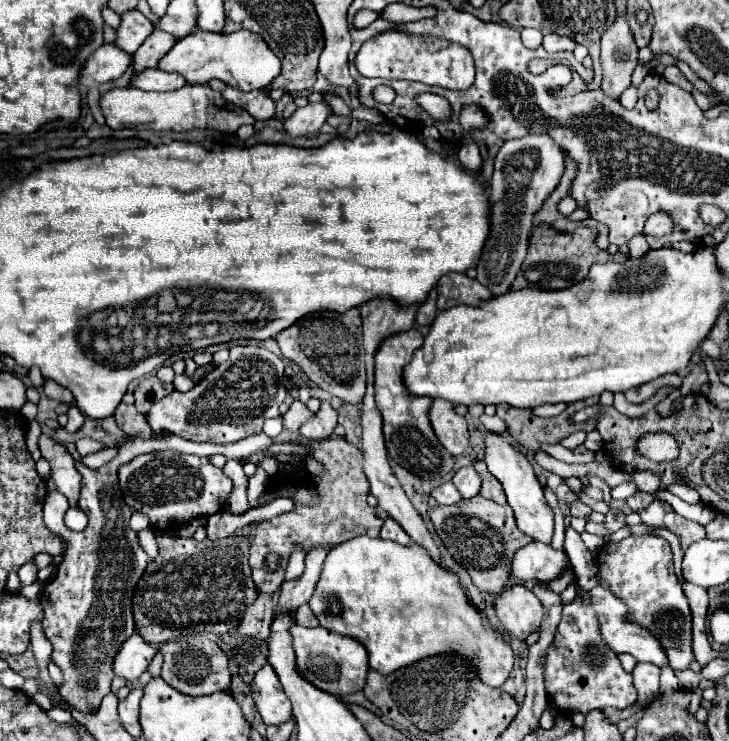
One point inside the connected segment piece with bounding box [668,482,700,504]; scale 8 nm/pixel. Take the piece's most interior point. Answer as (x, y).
(681, 490)

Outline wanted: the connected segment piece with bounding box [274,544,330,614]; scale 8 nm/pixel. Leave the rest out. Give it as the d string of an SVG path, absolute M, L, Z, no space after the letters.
M316 546L312 548L312 552L306 554L306 568L304 574L296 580L286 580L280 588L280 600L278 600L278 608L274 610L276 614L280 612L296 612L302 604L306 604L320 580L320 572L322 572L322 564L326 554L330 552L330 548Z

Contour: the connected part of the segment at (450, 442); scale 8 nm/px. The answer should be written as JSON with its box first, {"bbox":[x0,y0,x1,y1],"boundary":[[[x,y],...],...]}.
{"bbox":[428,400,468,454],"boundary":[[[434,400],[428,412],[430,424],[440,440],[440,444],[452,454],[464,454],[468,450],[468,426],[464,416],[454,412],[454,406],[446,400]]]}

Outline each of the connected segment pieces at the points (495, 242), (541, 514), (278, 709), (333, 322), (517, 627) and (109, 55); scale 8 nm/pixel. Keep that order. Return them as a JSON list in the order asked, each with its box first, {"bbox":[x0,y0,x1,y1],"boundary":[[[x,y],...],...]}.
[{"bbox":[476,134,564,296],"boundary":[[[528,134],[524,138],[508,140],[500,148],[494,174],[490,182],[490,234],[482,248],[482,256],[478,262],[476,280],[484,284],[494,296],[508,292],[514,282],[530,244],[532,218],[544,204],[546,196],[554,192],[560,178],[564,174],[564,154],[554,144],[550,136]]]},{"bbox":[484,434,554,544],"boundary":[[[490,434],[490,436],[486,436],[486,458],[484,458],[484,462],[488,464],[488,470],[492,472],[492,476],[496,476],[500,480],[500,484],[504,486],[508,504],[514,510],[514,518],[516,518],[520,532],[524,532],[526,536],[532,536],[534,542],[550,544],[552,536],[554,536],[554,512],[548,506],[548,502],[544,498],[544,488],[538,482],[538,478],[536,478],[530,462],[526,460],[524,452],[512,448],[498,434]]]},{"bbox":[250,662,292,724],"boundary":[[[266,662],[250,684],[250,694],[254,704],[266,724],[282,724],[292,716],[292,706],[288,696],[282,690],[282,684],[274,672],[274,668]]]},{"bbox":[276,308,366,404],"boundary":[[[352,308],[350,312],[316,312],[304,316],[296,324],[280,332],[276,336],[276,342],[282,354],[298,364],[318,388],[348,404],[362,404],[366,390],[366,368],[360,308]]]},{"bbox":[494,584,542,640],"boundary":[[[514,584],[500,592],[494,600],[494,612],[500,626],[518,640],[538,632],[542,622],[542,604],[524,584]]]},{"bbox":[80,44,132,82],"boundary":[[[102,44],[88,60],[84,62],[84,68],[80,70],[80,78],[86,82],[110,82],[120,78],[132,56],[120,50],[116,44]]]}]

